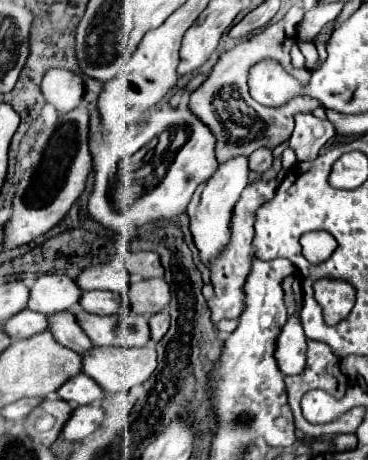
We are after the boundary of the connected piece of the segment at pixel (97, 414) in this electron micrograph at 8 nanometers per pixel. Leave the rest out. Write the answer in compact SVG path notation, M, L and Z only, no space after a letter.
M99 404L75 408L73 416L67 420L67 424L65 424L61 434L71 444L81 442L89 434L93 434L101 426L101 422L103 422L103 410L101 410Z

